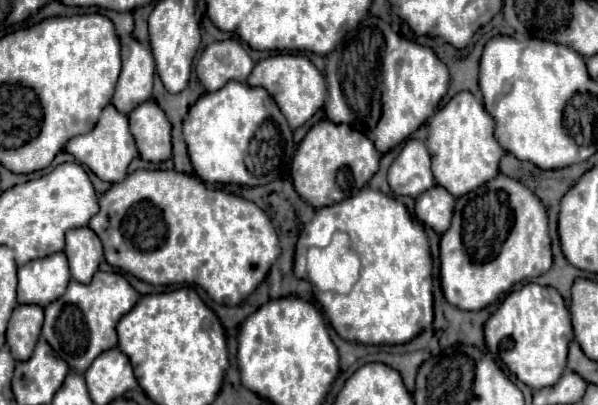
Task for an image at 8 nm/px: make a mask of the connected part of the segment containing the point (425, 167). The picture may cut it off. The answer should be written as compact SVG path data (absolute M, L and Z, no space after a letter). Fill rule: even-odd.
M408 140L388 170L388 184L398 196L420 196L432 188L434 176L430 168L430 154L420 140Z

